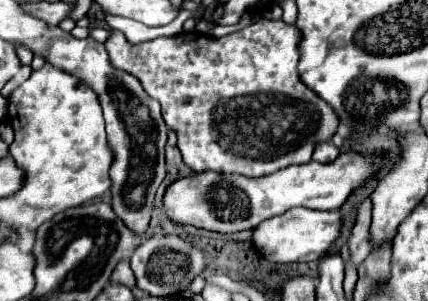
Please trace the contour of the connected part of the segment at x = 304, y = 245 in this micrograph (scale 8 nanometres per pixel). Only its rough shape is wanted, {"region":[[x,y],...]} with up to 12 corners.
{"region":[[296,207],[262,221],[272,263],[316,261],[340,237],[340,211]]}

